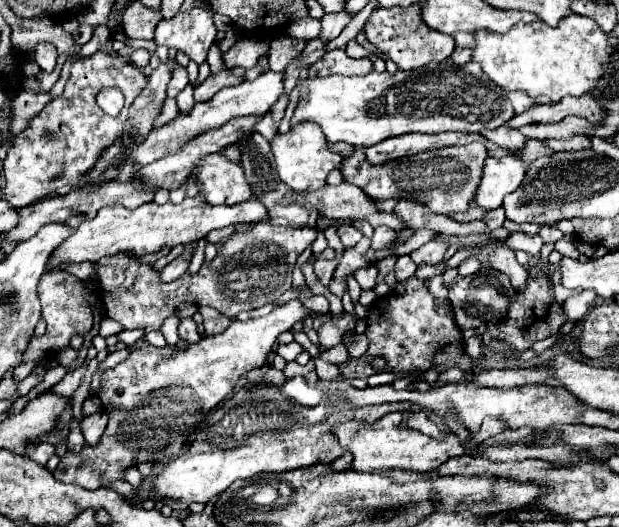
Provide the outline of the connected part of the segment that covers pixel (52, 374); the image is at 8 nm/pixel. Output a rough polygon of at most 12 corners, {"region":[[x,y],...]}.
{"region":[[60,364],[48,369],[43,381],[26,395],[30,401],[61,381],[66,369]]}

